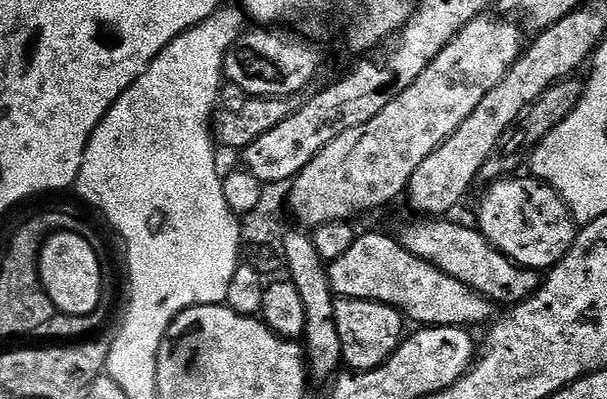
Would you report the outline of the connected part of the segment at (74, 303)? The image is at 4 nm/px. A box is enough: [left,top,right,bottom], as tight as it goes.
[40,232,101,315]

